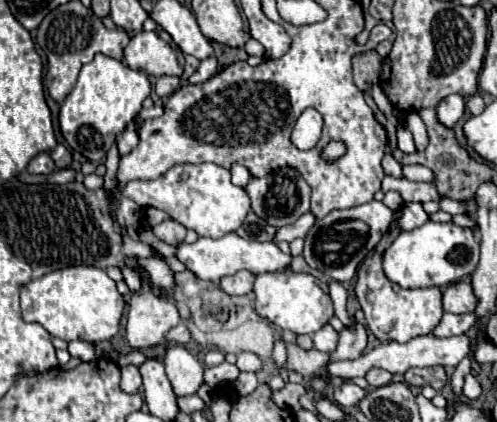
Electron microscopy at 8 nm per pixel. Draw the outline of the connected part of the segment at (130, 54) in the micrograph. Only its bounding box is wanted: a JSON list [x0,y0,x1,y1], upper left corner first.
[124,32,182,76]

